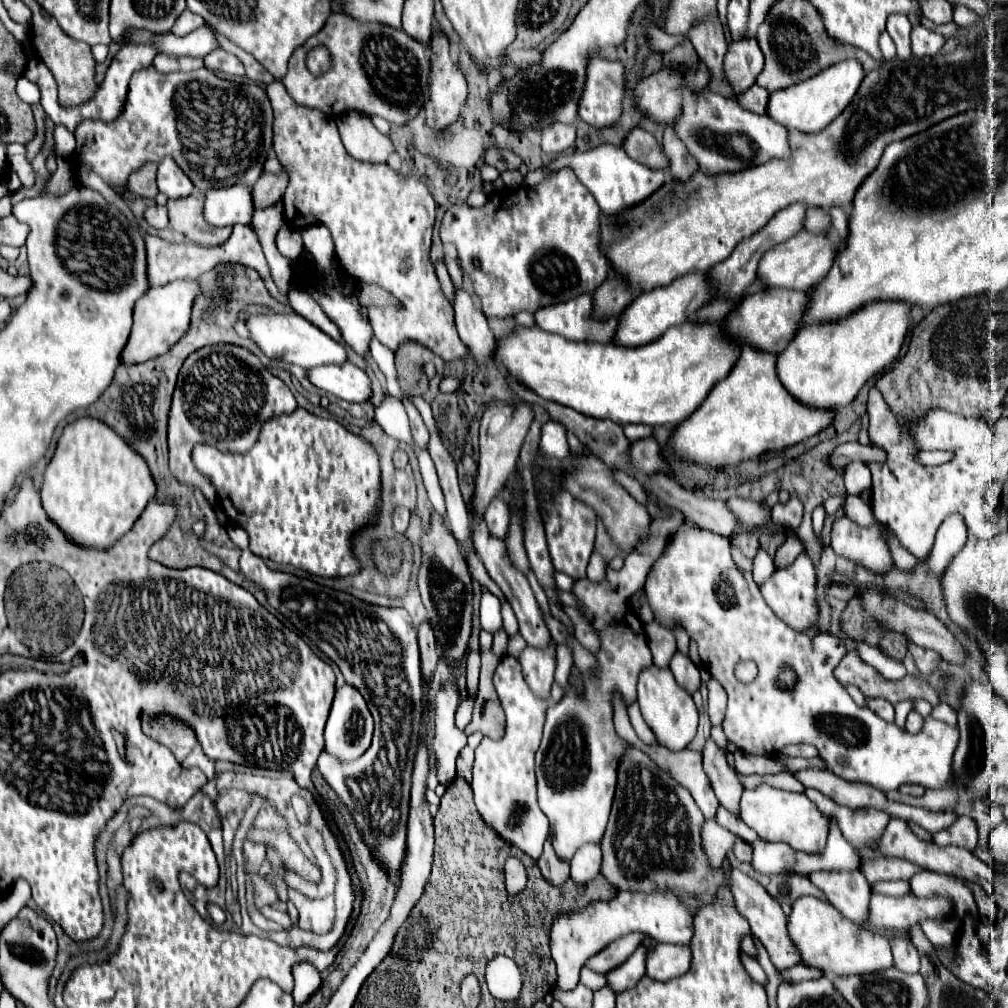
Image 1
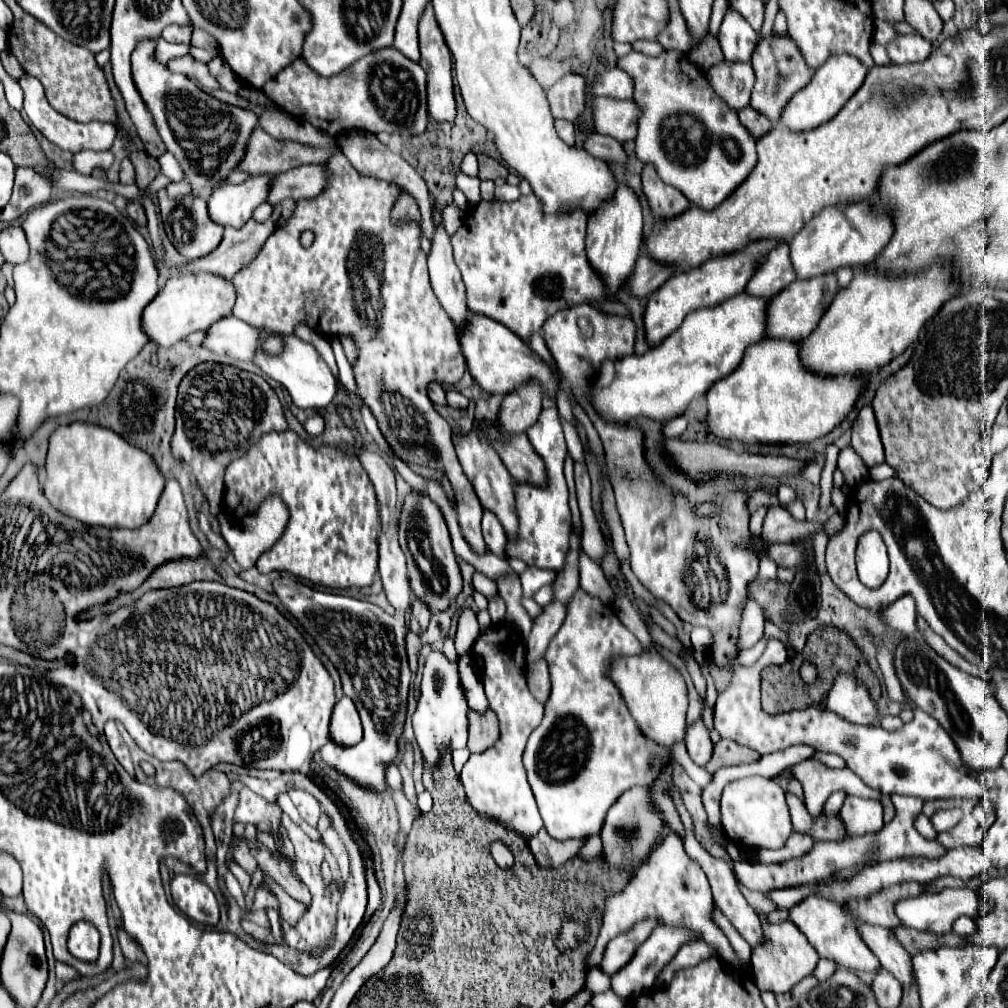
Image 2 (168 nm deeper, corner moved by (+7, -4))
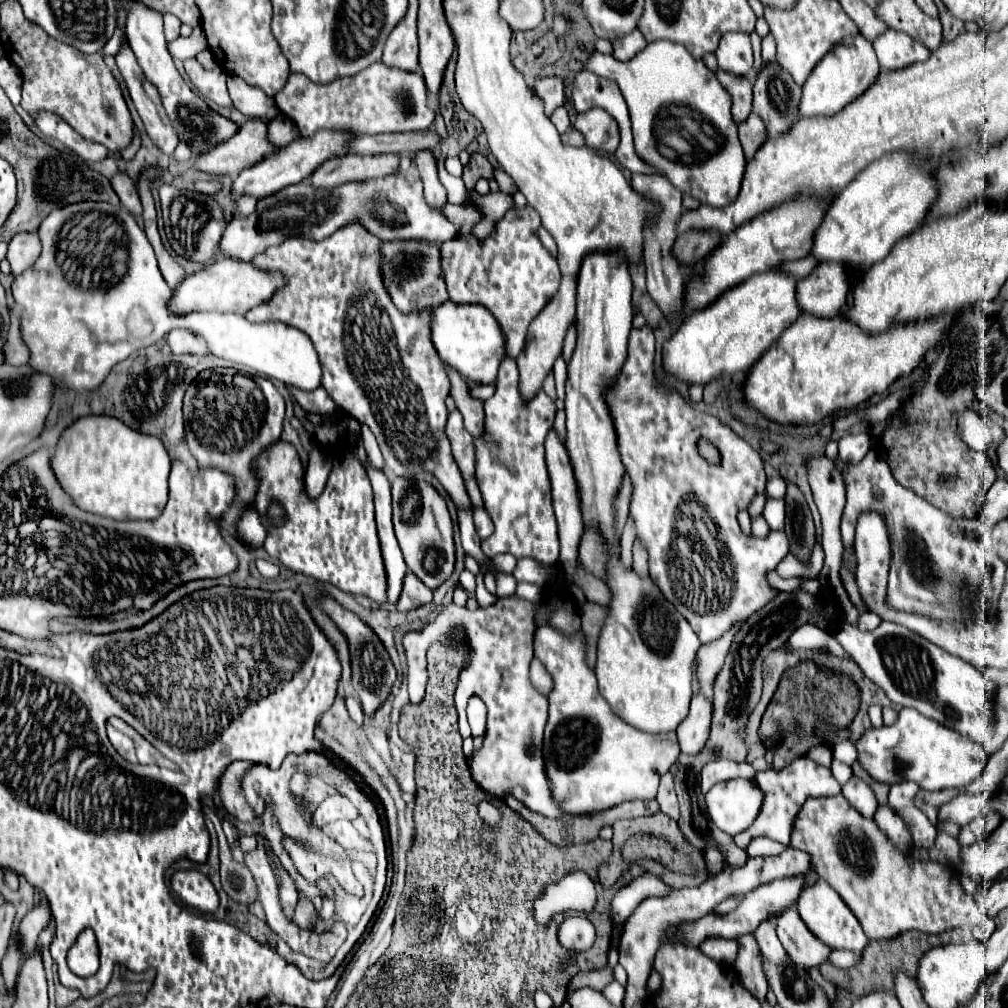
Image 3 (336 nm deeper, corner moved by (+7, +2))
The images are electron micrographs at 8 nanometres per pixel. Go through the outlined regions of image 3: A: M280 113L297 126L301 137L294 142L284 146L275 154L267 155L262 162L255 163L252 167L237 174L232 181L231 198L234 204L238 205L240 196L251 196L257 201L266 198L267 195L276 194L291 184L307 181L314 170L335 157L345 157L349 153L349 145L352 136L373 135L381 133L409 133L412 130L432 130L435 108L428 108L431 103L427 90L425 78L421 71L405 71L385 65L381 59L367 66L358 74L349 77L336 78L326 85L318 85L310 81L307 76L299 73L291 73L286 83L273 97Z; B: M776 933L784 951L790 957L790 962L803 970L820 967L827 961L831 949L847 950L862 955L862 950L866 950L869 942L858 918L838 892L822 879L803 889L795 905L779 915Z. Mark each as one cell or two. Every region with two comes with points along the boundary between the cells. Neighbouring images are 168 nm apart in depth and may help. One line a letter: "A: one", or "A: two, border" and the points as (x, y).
A: two, border (352, 135), (346, 130), (322, 129), (309, 137), (301, 137)
B: two, border (796, 904), (796, 910), (803, 923), (830, 949)

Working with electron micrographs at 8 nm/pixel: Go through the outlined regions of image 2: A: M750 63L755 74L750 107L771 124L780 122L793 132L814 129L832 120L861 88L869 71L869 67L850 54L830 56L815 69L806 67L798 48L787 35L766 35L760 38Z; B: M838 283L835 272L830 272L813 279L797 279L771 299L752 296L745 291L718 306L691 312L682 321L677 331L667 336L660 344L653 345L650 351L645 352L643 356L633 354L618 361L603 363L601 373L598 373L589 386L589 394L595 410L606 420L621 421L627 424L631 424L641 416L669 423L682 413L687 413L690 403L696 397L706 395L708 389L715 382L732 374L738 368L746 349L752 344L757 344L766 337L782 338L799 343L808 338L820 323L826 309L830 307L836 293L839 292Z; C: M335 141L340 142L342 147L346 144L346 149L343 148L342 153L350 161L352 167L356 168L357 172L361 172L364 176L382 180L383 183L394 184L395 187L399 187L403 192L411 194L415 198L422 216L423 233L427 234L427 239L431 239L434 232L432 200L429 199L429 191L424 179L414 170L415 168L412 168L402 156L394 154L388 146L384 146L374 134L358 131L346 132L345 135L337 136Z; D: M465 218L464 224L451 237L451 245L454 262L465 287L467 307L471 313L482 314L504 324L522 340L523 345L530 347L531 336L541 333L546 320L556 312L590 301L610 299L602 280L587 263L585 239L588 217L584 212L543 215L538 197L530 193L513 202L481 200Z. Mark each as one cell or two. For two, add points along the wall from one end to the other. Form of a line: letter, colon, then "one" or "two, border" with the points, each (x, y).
A: two, border (815, 69), (809, 81), (783, 107), (779, 121)
B: two, border (770, 299), (766, 309), (767, 336)
C: one
D: one

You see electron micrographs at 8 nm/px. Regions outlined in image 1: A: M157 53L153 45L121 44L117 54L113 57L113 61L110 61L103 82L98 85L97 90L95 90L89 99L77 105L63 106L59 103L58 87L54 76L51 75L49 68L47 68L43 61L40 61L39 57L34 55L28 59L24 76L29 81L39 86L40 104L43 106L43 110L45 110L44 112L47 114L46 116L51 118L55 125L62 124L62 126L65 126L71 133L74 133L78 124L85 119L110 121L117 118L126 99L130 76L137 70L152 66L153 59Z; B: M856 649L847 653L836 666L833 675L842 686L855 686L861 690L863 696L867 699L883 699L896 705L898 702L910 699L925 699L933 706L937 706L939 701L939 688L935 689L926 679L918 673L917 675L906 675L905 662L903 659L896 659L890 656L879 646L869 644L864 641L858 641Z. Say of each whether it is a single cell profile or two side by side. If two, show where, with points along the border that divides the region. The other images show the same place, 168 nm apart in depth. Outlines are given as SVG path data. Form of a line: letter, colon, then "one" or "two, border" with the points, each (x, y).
A: one
B: two, border (856, 648), (858, 655), (885, 677), (898, 679), (906, 675)

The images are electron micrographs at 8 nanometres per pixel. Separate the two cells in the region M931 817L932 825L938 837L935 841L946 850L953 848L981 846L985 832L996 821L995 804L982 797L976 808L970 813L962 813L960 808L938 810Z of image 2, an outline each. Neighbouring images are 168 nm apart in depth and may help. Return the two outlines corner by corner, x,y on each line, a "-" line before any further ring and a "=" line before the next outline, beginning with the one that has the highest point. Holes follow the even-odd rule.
984,796
972,812
963,815
959,824
956,824
951,830
938,833
935,841
942,844
946,850
981,846
985,832
990,830
996,817
995,804
=
948,808
946,810
938,810
933,815
934,816
931,817
932,825
936,832
941,833
951,830
956,824
959,824
964,814
960,808

